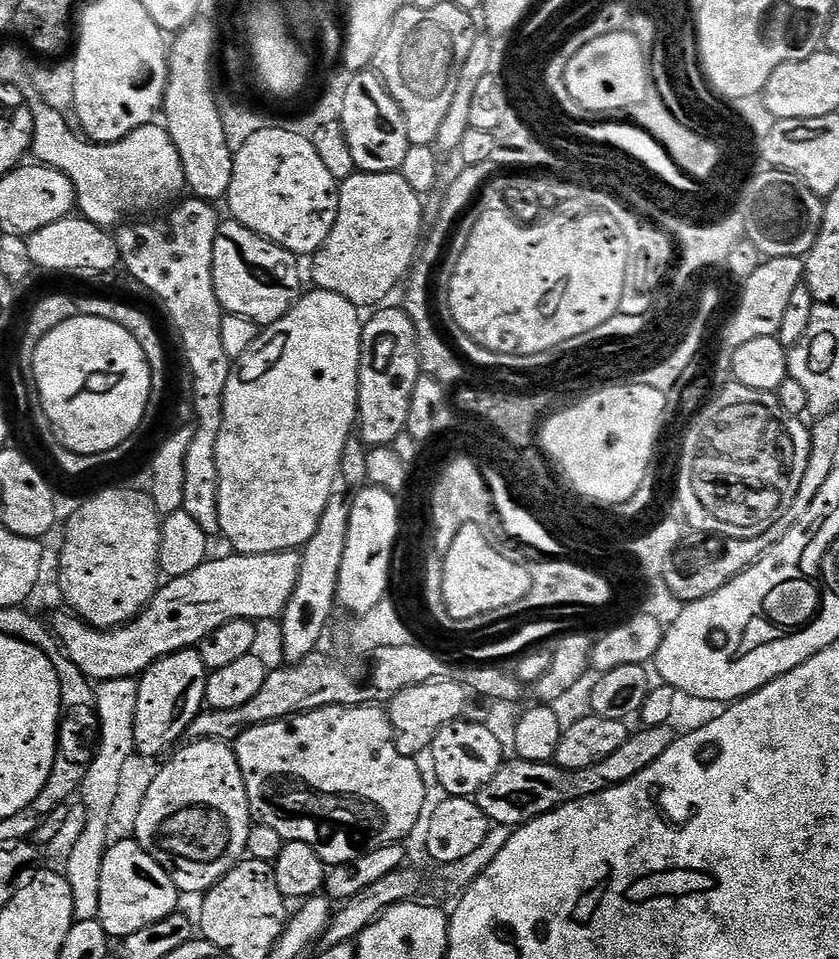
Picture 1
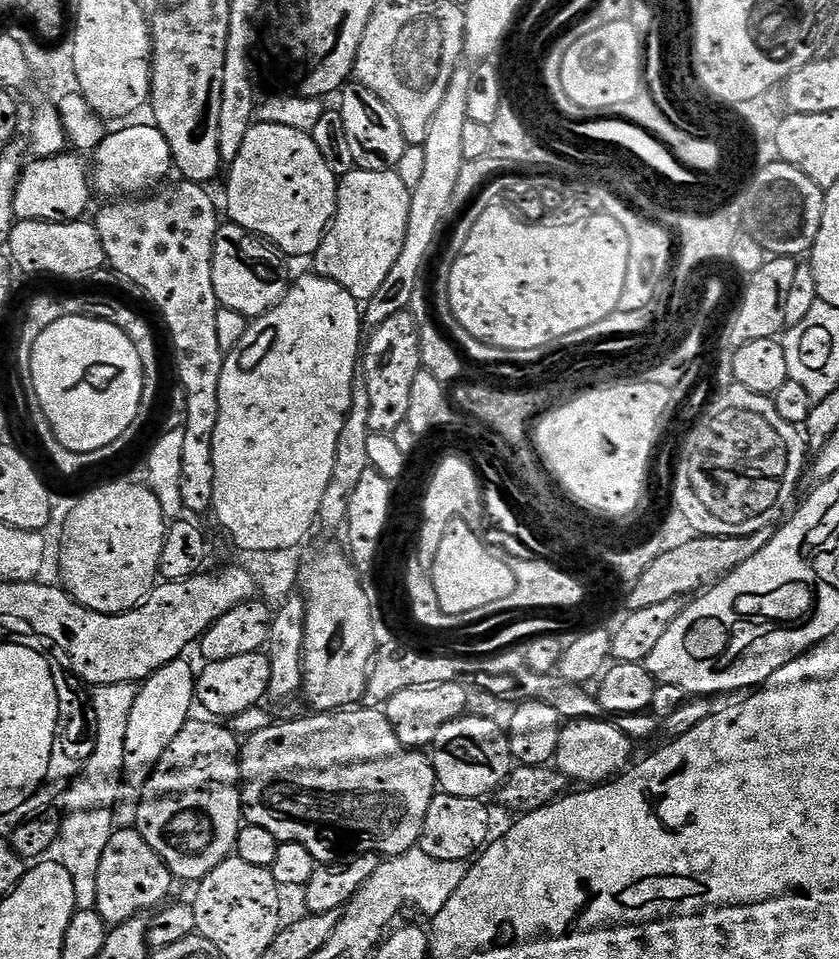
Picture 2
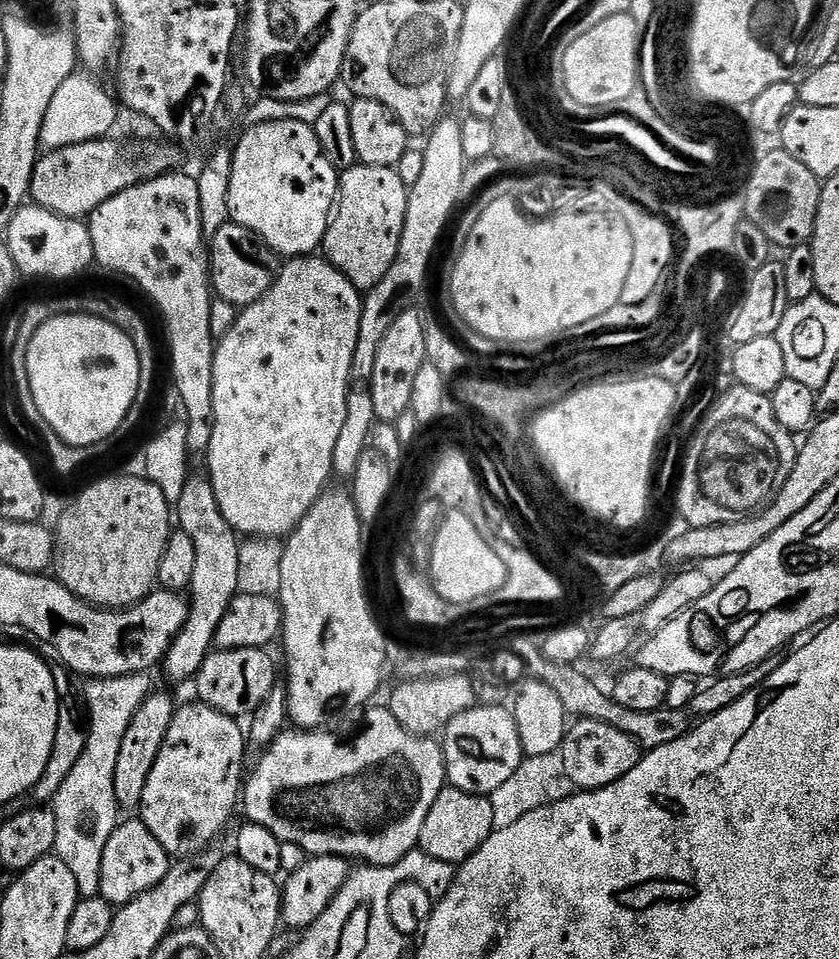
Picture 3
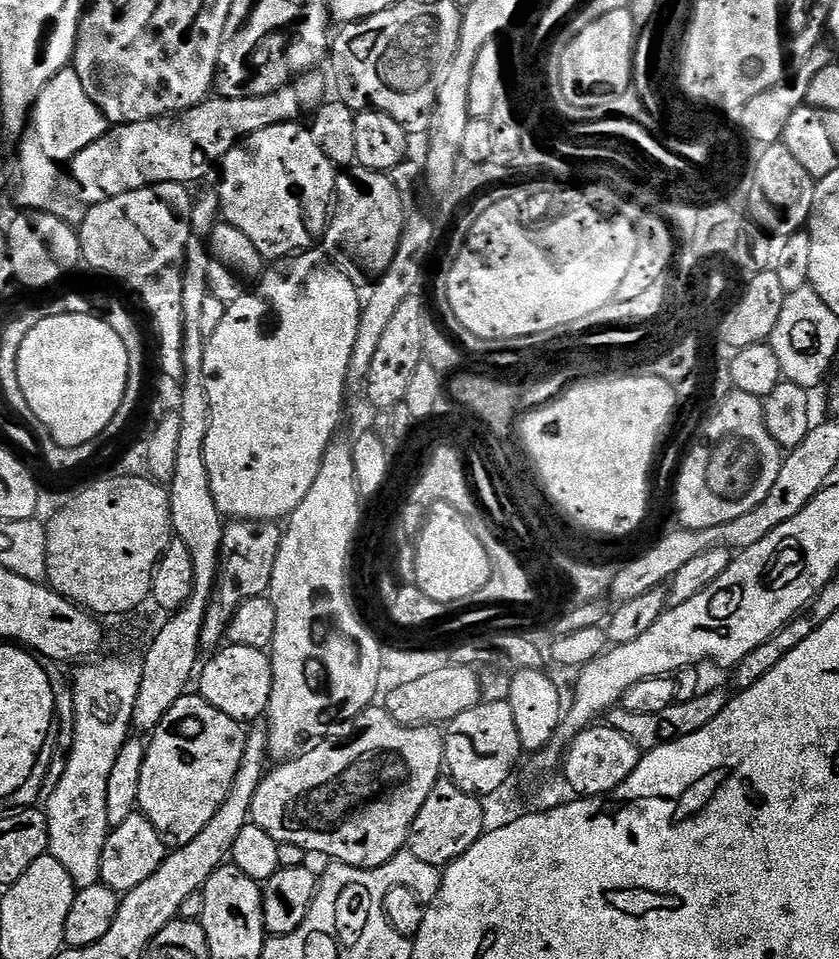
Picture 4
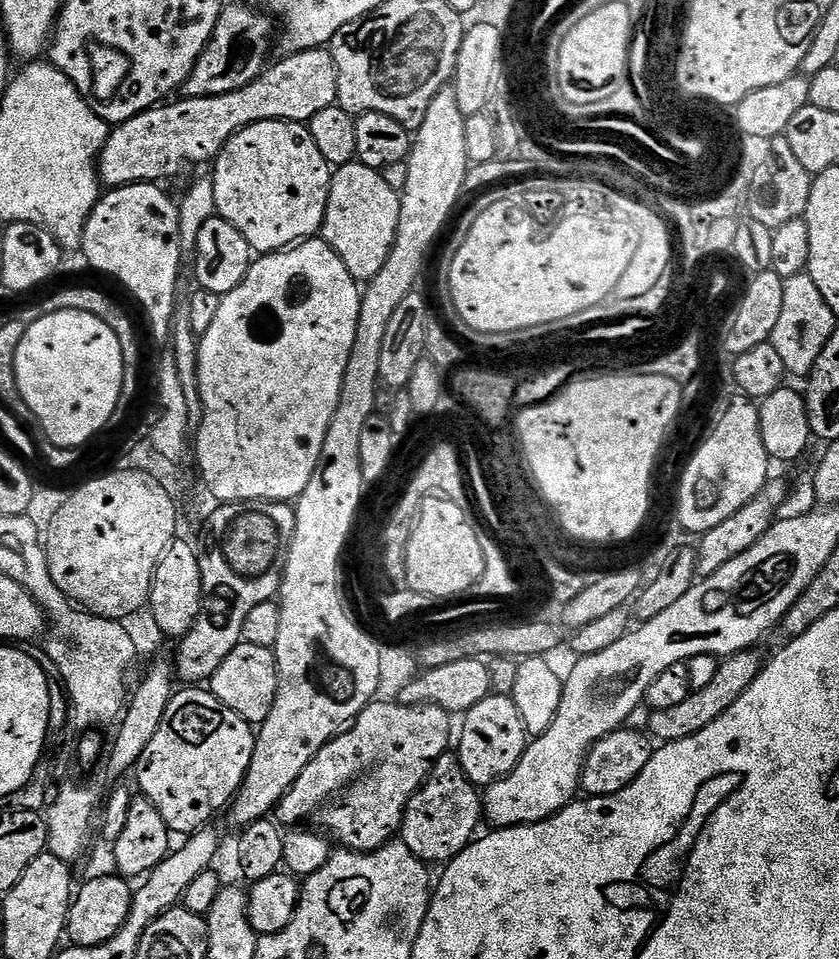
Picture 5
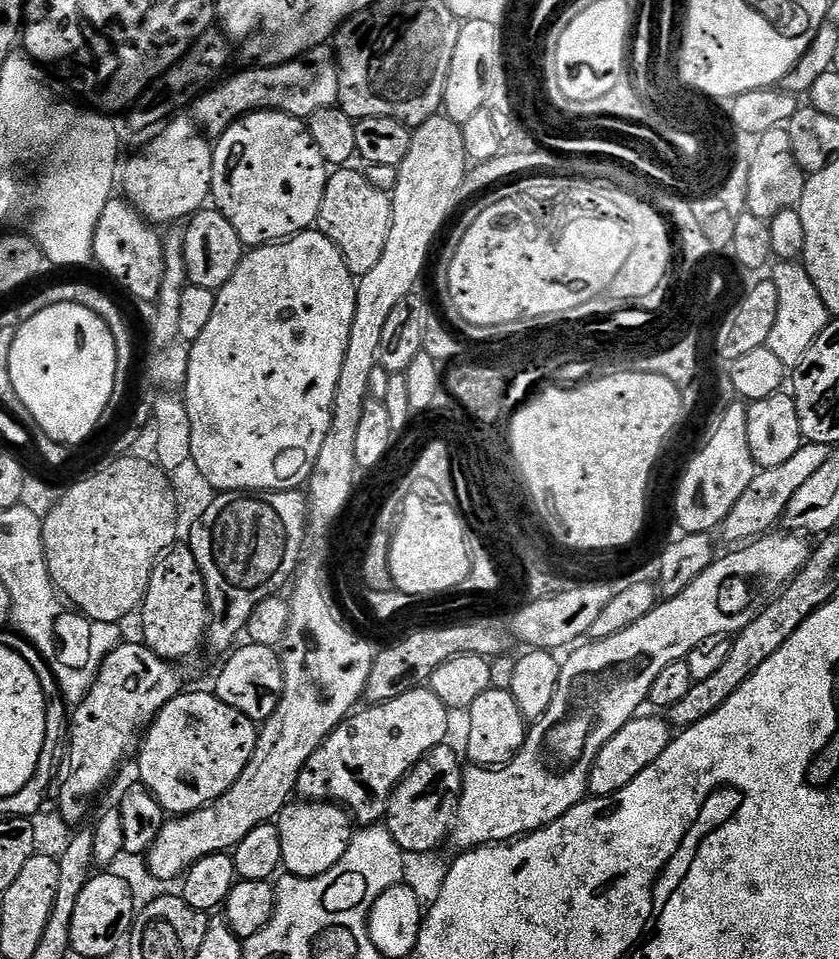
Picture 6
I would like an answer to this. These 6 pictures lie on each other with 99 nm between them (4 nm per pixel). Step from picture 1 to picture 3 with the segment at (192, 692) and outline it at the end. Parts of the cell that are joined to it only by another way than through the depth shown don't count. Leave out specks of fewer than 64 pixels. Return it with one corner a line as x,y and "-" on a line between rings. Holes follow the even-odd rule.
153,691
147,696
130,726
126,726
126,738
122,738
122,750
118,750
118,767
114,769
114,798
121,809
139,809
142,802
142,790
146,790
146,778
150,778
150,770
154,770
154,762
162,750
162,742
166,738
166,730
170,730
172,715
177,705
166,693

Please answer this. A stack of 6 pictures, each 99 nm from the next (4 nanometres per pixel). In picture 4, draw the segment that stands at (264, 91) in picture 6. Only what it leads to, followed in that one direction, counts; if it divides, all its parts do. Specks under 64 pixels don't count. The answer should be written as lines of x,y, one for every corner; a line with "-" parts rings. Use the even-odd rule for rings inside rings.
320,70
303,72
301,76
295,76
286,86
258,98
226,98
213,95
198,106
177,112
173,116
109,127
108,132
102,134
102,138
98,138
98,142
90,142
86,150
82,150
72,159
70,165
72,180
76,183
81,198
85,200
85,205
88,206
101,204
110,198
118,198
118,194
130,194
130,190
142,190
151,184
178,182
189,186
195,185
195,180
202,179
212,167
215,169
223,161
224,155
235,144
240,143
243,137
258,130
266,130
270,126
291,124
304,118
300,116
307,117
315,113
316,109
325,103
329,95
328,88
330,92
329,77
327,80
322,73

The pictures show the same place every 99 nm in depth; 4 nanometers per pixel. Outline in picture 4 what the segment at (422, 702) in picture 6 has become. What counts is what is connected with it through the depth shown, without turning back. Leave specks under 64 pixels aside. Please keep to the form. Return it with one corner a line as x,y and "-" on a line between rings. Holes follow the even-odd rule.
382,706
365,708
354,724
360,727
360,733
353,740
344,740
341,744
316,742
301,756
277,763
276,769
273,767
258,786
258,794
254,794
250,820
266,830
279,845
293,844
306,854
317,852
320,856
329,856
329,861
355,868
381,868
390,858
405,851
422,802
430,798
430,790
442,778
446,768
444,732
436,726
402,726

